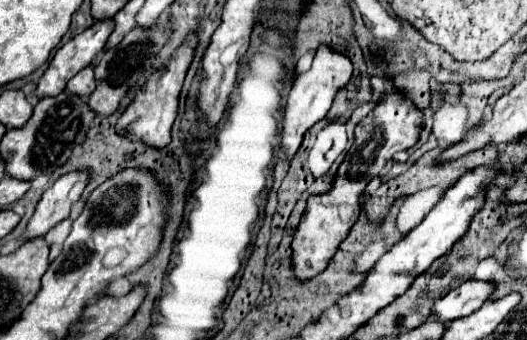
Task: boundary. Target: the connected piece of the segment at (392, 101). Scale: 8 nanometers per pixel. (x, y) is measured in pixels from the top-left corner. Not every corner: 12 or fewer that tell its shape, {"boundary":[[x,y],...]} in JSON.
{"boundary":[[382,97],[326,193],[294,233],[298,279],[328,265],[394,153],[416,145],[422,113]]}

